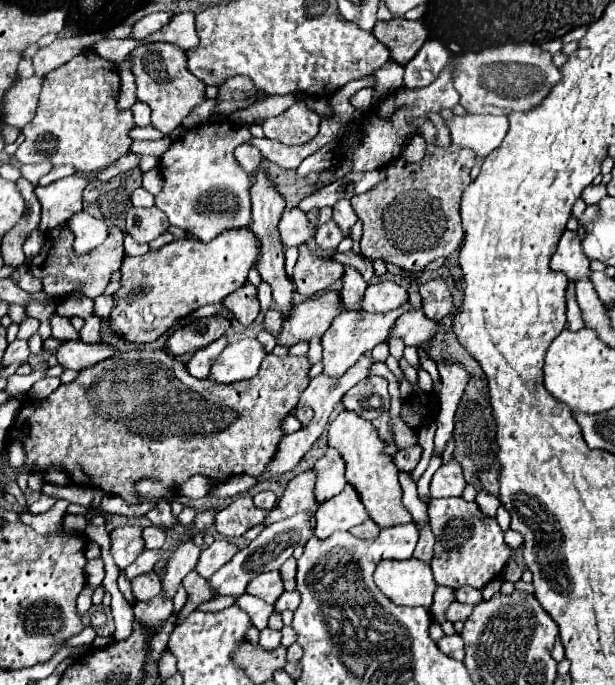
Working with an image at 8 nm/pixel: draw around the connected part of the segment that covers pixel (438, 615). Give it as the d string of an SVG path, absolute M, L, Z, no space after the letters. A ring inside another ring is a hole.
M438 586L433 596L433 604L431 605L431 614L433 618L443 624L447 618L445 618L445 612L447 612L447 606L451 602L455 601L455 591L453 588L447 588L447 586Z

